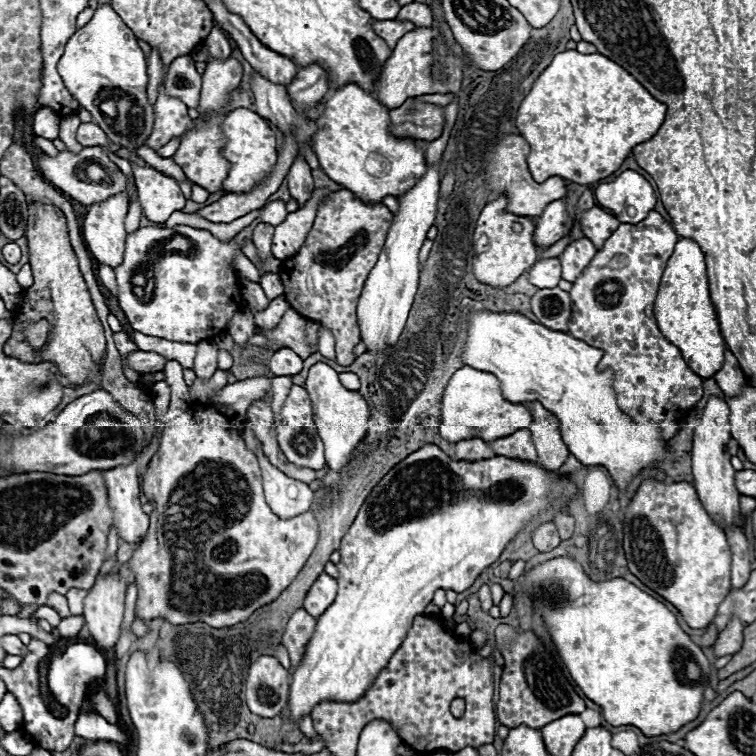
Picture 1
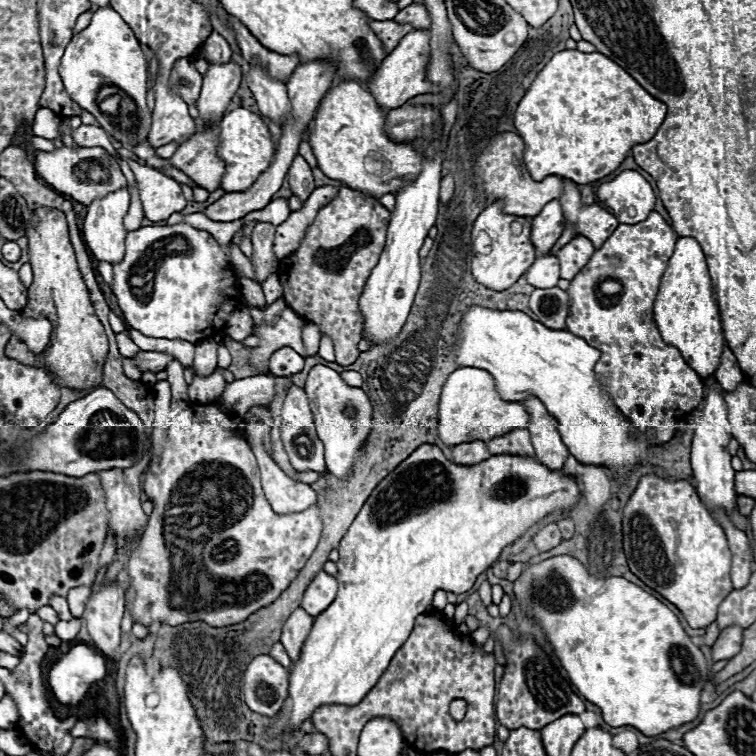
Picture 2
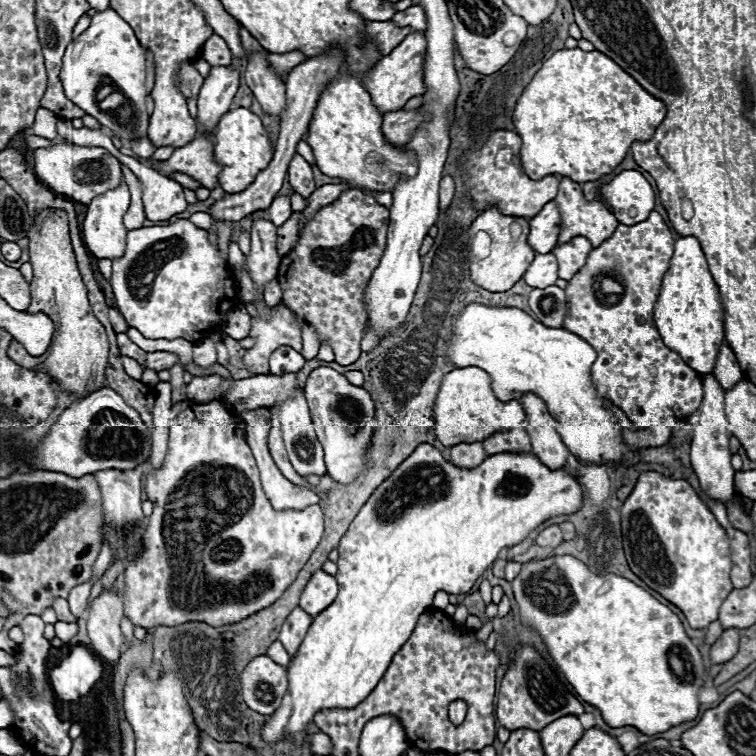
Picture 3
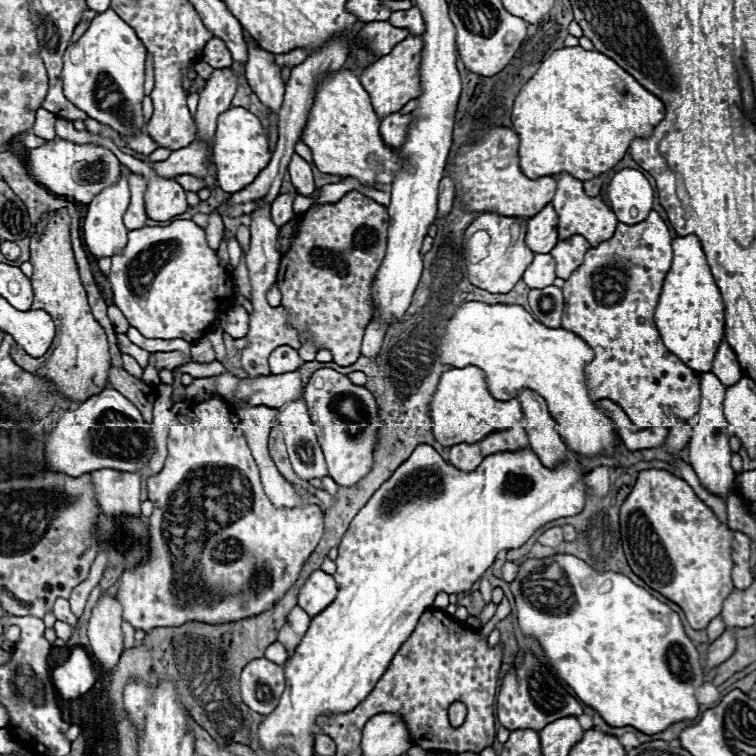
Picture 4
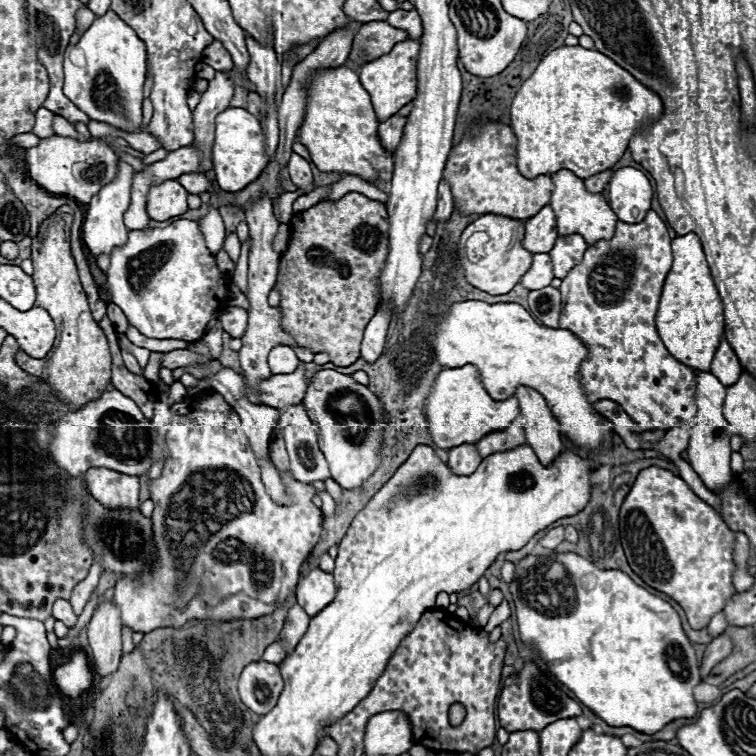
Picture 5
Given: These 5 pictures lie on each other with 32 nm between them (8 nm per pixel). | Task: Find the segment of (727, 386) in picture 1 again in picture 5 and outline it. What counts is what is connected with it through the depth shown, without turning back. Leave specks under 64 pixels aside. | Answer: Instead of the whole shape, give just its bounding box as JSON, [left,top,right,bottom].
[710,338,742,386]

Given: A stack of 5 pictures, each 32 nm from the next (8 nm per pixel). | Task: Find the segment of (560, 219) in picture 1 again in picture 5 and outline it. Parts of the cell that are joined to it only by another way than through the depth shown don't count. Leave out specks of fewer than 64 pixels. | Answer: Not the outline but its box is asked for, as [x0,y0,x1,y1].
[522,206,556,254]

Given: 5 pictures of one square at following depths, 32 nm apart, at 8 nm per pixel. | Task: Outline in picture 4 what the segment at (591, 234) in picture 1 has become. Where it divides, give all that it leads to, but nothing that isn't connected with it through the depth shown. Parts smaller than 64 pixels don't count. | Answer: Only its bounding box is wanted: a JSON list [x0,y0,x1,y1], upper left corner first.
[552,172,618,246]

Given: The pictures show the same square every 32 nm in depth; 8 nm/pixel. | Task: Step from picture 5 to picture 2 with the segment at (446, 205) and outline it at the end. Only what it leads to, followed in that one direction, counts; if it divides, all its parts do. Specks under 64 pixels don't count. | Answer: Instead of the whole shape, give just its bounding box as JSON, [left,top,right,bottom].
[440,174,454,204]

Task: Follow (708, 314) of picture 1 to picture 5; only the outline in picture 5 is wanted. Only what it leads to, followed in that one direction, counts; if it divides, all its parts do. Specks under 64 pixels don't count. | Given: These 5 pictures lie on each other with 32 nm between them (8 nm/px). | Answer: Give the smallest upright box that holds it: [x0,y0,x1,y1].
[656,232,724,370]

